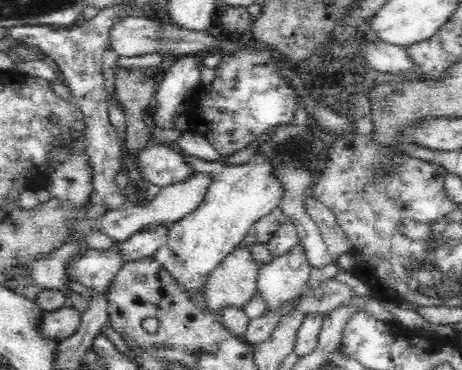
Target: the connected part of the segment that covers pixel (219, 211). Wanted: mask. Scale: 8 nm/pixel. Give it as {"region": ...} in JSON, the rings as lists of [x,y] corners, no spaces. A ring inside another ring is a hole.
{"region":[[[176,141],[170,145],[162,146],[170,146],[176,152],[180,152],[197,172],[210,175],[210,181],[212,181],[210,182],[210,188],[205,192],[204,200],[202,200],[198,208],[191,214],[184,216],[181,220],[168,225],[165,246],[162,246],[162,248],[159,248],[151,255],[153,260],[167,272],[170,272],[170,275],[179,283],[180,289],[184,290],[190,298],[199,302],[199,289],[202,286],[202,280],[206,278],[206,274],[212,272],[219,262],[243,239],[243,236],[246,236],[248,229],[251,227],[251,224],[254,224],[254,221],[260,220],[262,216],[267,216],[281,204],[286,195],[286,188],[283,180],[277,174],[275,162],[269,158],[269,154],[265,155],[265,152],[256,152],[246,164],[233,166],[225,160],[208,162],[208,160],[188,155]]]}

